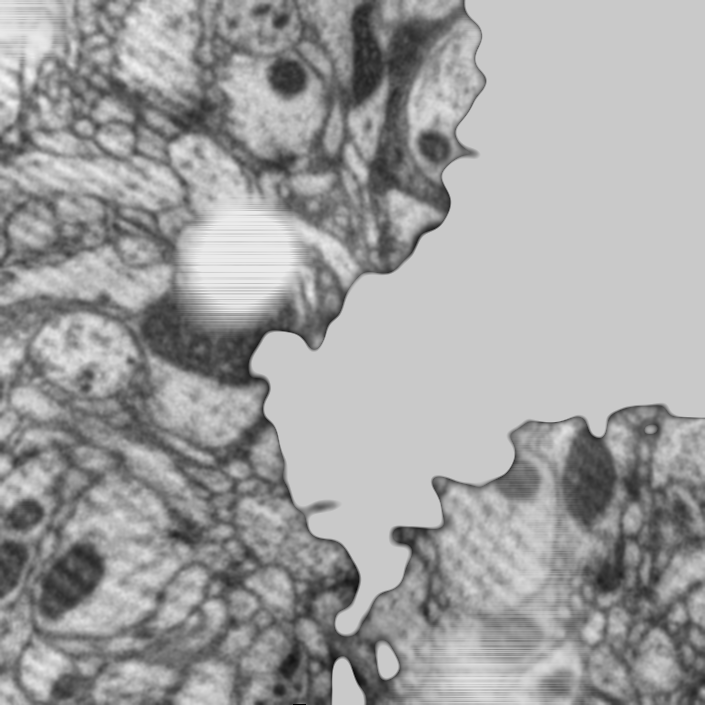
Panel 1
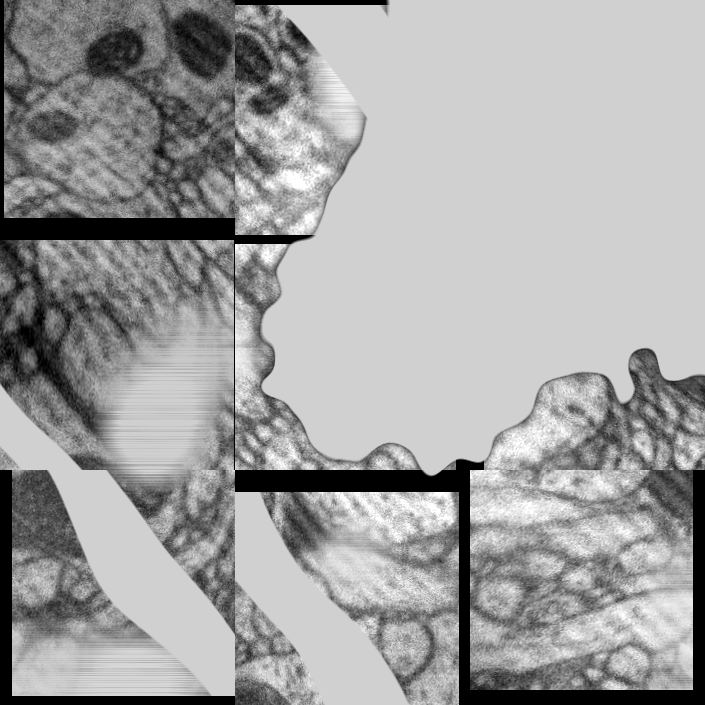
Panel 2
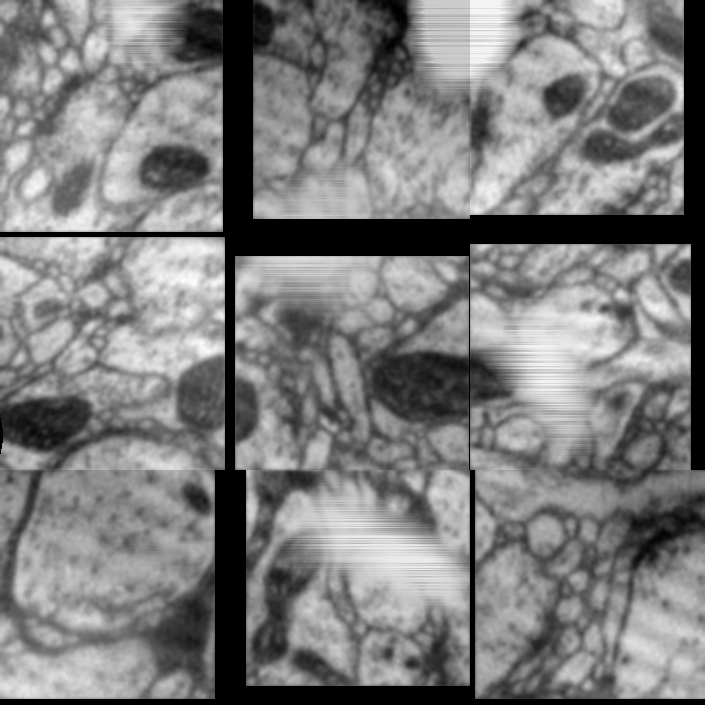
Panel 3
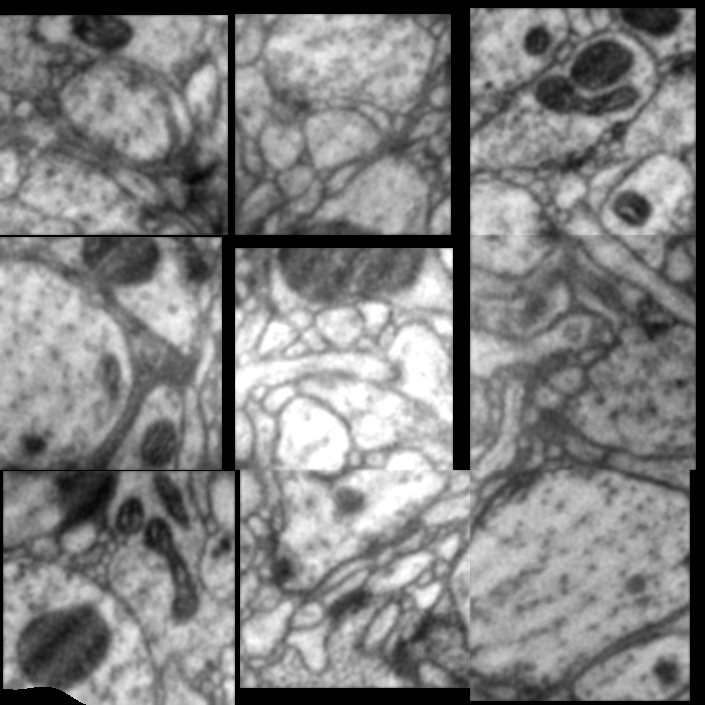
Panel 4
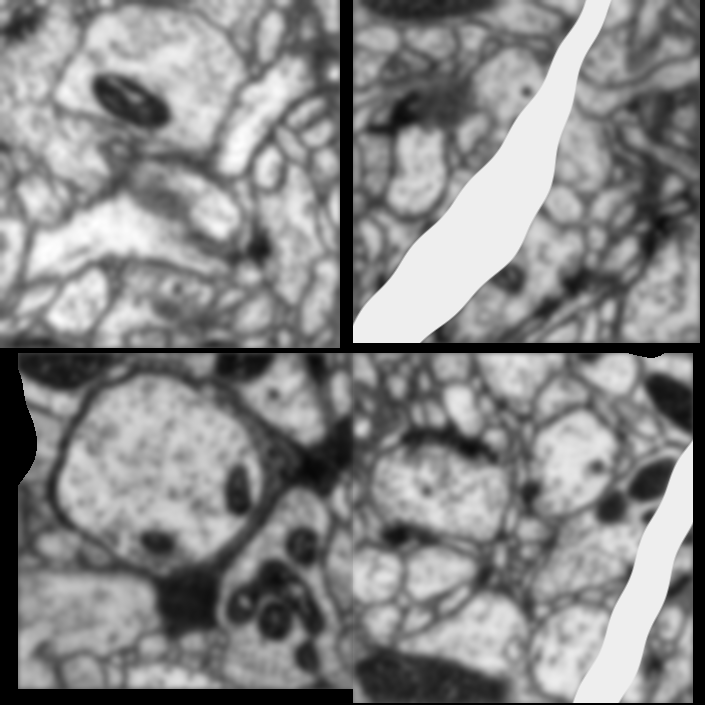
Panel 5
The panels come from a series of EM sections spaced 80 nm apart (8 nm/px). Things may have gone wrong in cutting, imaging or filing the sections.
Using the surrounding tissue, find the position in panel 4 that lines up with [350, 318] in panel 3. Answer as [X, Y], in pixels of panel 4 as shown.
[268, 193]

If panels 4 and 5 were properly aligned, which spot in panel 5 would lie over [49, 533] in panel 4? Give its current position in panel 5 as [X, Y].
[164, 630]

